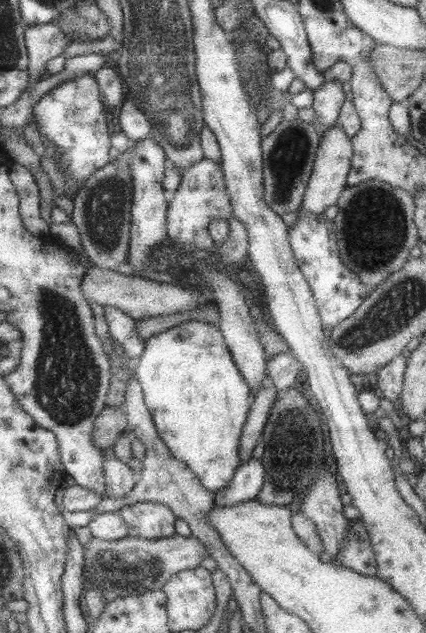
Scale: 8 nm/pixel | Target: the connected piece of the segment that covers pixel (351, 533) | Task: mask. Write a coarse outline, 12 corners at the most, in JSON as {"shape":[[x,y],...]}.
{"shape":[[359,519],[333,559],[357,574],[376,575],[376,556]]}

